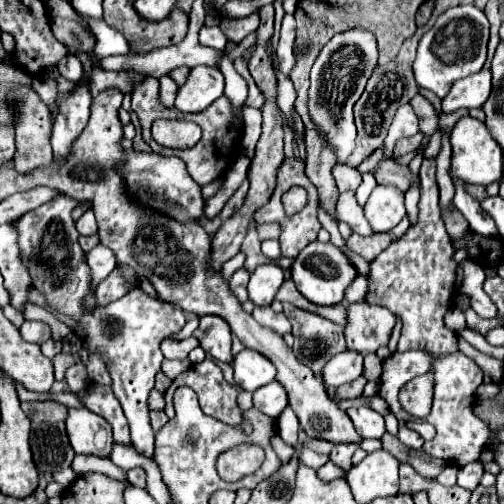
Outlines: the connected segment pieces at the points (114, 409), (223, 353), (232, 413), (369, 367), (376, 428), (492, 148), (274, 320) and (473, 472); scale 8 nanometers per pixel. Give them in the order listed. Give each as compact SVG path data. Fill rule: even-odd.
M92 385L84 391L80 391L80 397L84 401L84 405L102 415L114 429L114 441L116 443L124 443L128 445L130 443L130 433L128 433L128 423L126 423L126 417L122 413L122 407L118 403L118 399L114 397L112 389L110 387L100 387L100 385Z
M218 315L200 317L200 327L194 331L194 335L198 337L200 347L208 355L212 355L218 361L232 363L230 327L228 327L228 323L222 317L218 317Z
M204 359L202 363L192 365L188 371L184 371L172 381L172 385L164 393L164 399L166 399L164 413L168 417L174 415L172 395L182 385L188 385L196 391L200 407L206 415L230 425L236 425L242 421L242 411L236 403L238 391L230 383L226 383L220 367L212 359Z
M376 353L366 355L364 357L364 371L362 371L362 375L368 381L378 381L380 379L380 373L382 373L382 361L380 361L380 357Z
M352 407L346 411L348 417L354 423L354 429L360 433L360 437L372 437L380 439L384 435L384 417L380 417L376 411L370 407Z
M462 117L452 129L452 161L450 177L460 179L466 185L490 185L502 179L502 151L492 139L482 121L472 117Z
M254 307L252 315L254 315L254 319L256 319L260 325L264 325L264 327L268 327L268 329L280 333L280 335L292 331L290 321L286 319L286 315L284 315L284 313L276 313L276 311L272 311L270 307Z
M480 461L468 463L468 465L460 467L460 471L458 471L458 485L468 489L468 491L474 491L478 487L478 483L480 483L482 473L484 473L484 469L482 469Z

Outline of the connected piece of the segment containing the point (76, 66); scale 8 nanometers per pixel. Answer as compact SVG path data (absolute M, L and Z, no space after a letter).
M66 55L66 57L62 57L62 61L58 61L58 71L60 71L62 77L66 77L66 79L74 79L74 81L78 81L78 79L84 75L82 65L80 65L78 57L74 57L74 55Z

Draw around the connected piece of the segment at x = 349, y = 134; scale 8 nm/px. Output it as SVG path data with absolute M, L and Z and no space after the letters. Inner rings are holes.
M348 29L334 35L318 53L312 71L310 71L310 89L308 89L308 113L316 131L322 137L324 145L330 147L336 155L338 165L346 165L348 157L356 149L356 127L352 119L352 107L360 99L366 81L374 73L378 63L378 43L370 31Z

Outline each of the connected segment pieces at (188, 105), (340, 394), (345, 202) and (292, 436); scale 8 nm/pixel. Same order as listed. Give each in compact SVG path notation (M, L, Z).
M194 67L176 93L176 109L182 113L198 113L224 93L224 77L212 67Z
M358 377L356 381L338 387L338 389L336 389L336 397L338 397L338 399L356 399L356 397L362 395L364 385L366 385L366 379L364 379L364 377Z
M342 191L340 199L338 199L338 219L348 223L352 227L354 233L358 235L372 235L372 227L368 225L364 211L360 207L360 203L356 201L356 193L354 191Z
M286 407L280 417L278 417L278 435L282 437L284 443L288 443L290 447L296 445L296 437L298 437L298 419L294 415L294 411L290 407Z

